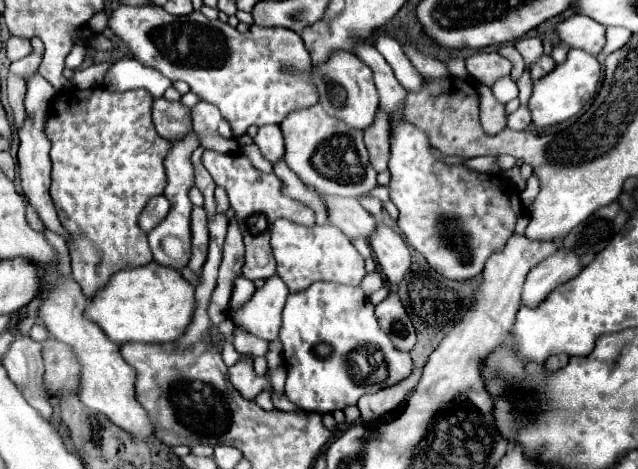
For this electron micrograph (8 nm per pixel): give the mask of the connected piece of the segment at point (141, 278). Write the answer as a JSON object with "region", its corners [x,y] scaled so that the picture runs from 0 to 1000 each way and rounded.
{"region":[[[238,554],[219,571],[194,571],[182,580],[169,606],[163,606],[144,635],[138,635],[132,674],[154,691],[182,733],[257,733],[282,725],[301,687],[304,657],[304,610],[292,601],[279,576]]]}

